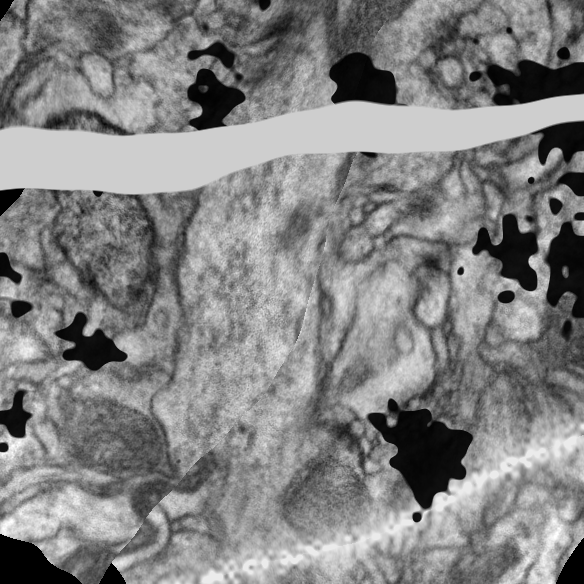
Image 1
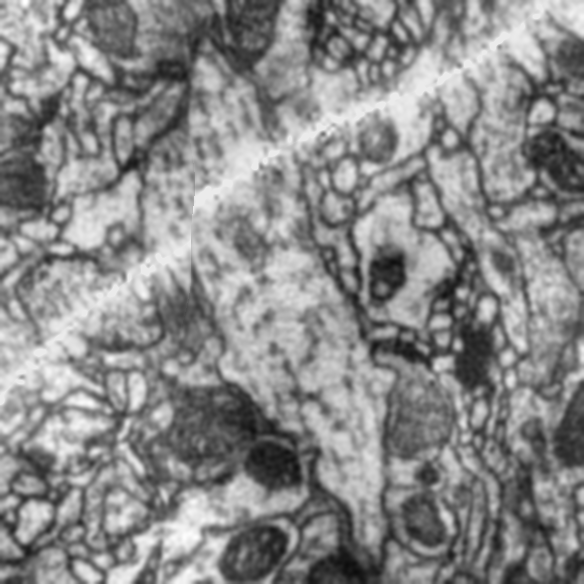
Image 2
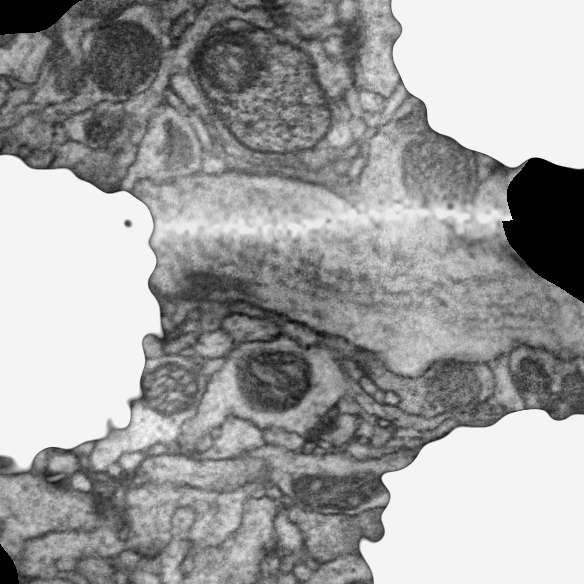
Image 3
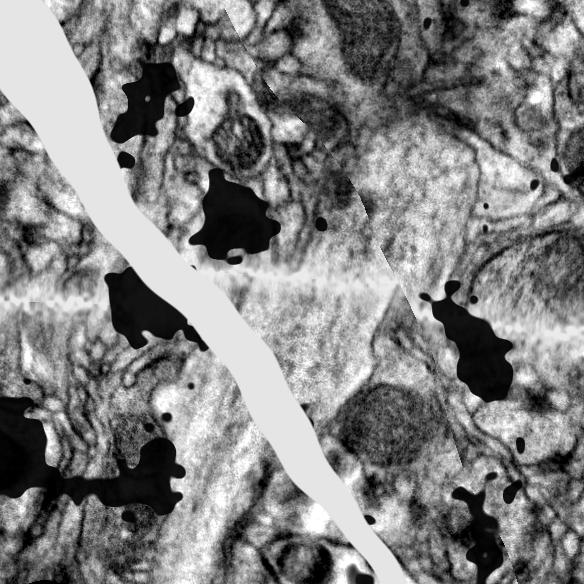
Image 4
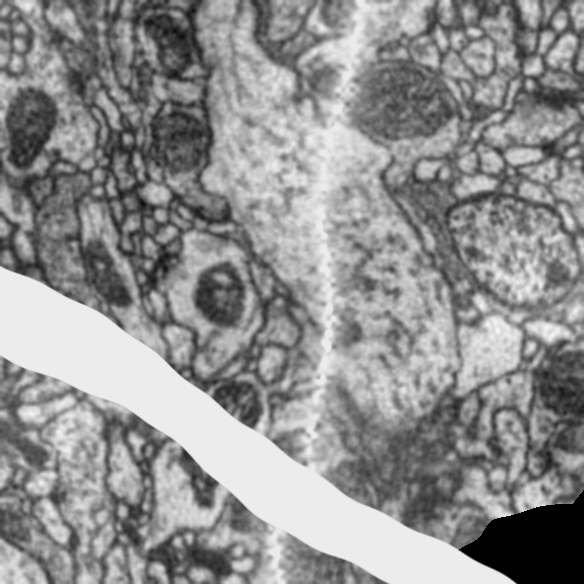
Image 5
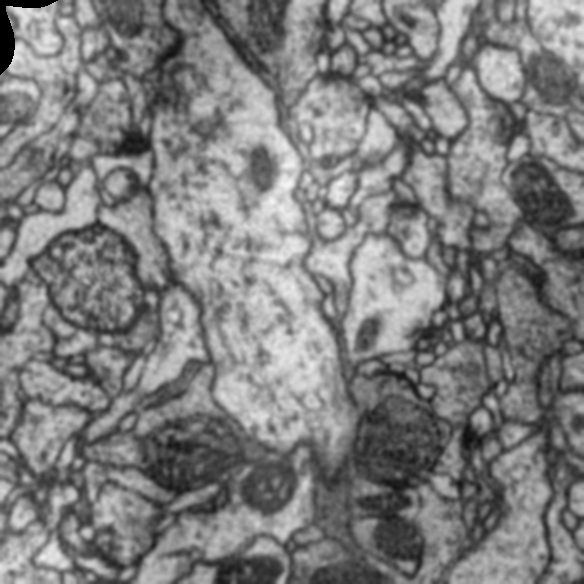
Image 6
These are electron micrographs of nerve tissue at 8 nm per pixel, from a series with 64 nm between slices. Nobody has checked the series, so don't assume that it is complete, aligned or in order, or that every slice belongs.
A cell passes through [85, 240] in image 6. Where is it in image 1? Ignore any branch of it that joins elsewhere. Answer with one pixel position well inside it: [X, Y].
[104, 229]

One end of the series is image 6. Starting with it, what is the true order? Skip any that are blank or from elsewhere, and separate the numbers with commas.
6, 1, 2, 5, 4, 3

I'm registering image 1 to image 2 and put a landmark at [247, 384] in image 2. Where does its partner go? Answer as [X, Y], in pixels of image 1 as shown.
[170, 426]

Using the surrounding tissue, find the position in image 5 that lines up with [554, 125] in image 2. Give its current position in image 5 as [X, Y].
[33, 469]

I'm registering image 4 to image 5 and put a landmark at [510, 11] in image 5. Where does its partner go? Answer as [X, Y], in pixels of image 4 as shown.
[520, 552]

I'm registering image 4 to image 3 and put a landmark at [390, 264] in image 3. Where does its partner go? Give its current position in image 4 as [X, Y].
[299, 378]

